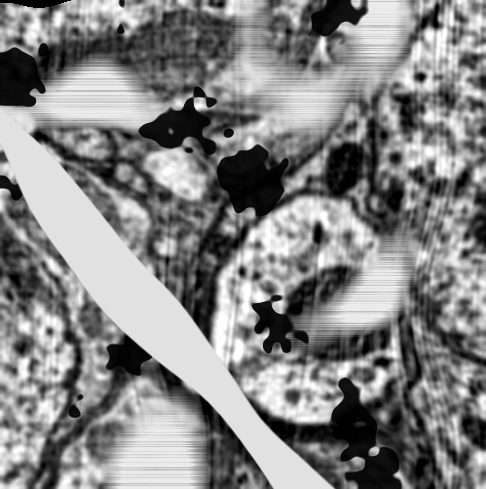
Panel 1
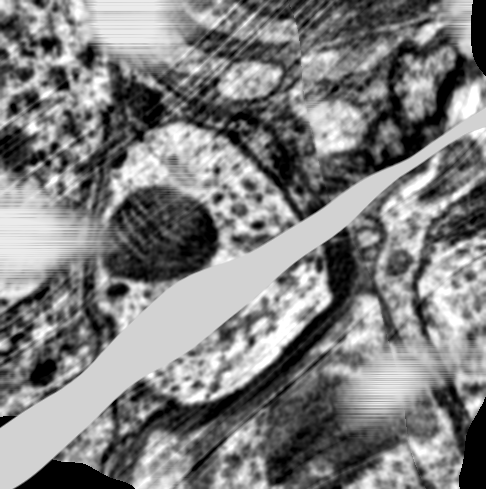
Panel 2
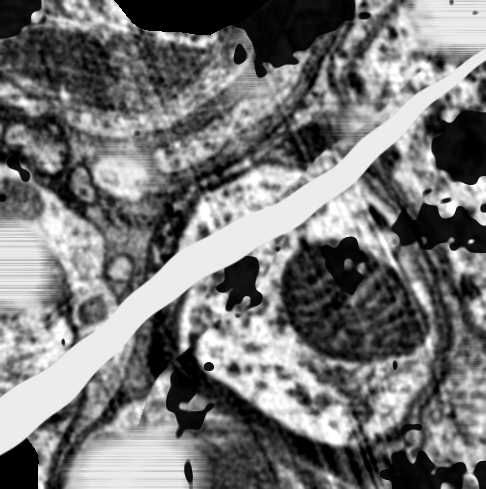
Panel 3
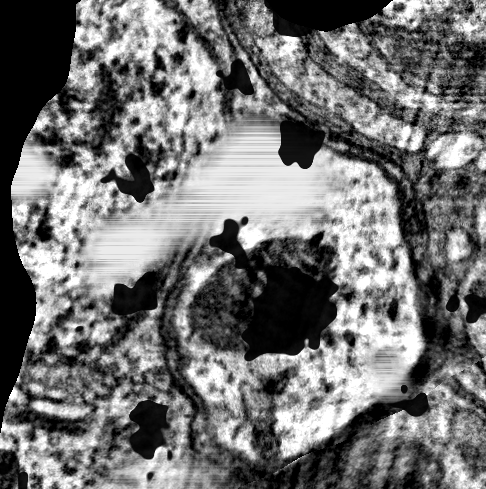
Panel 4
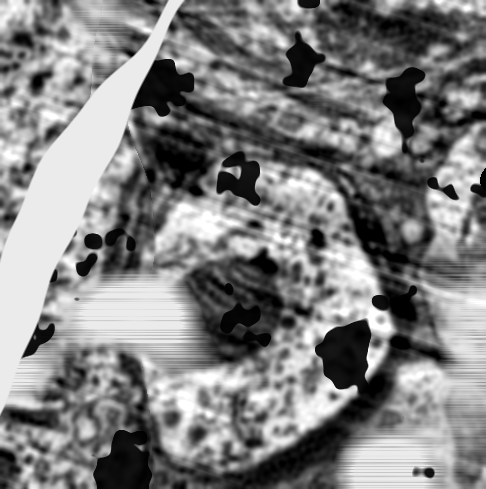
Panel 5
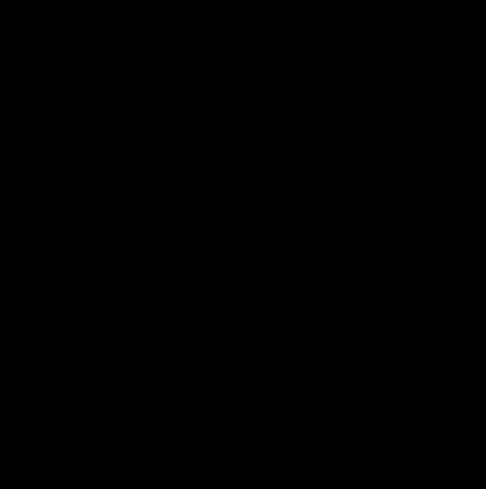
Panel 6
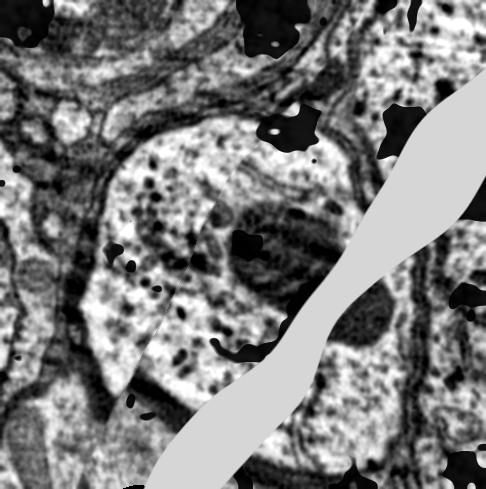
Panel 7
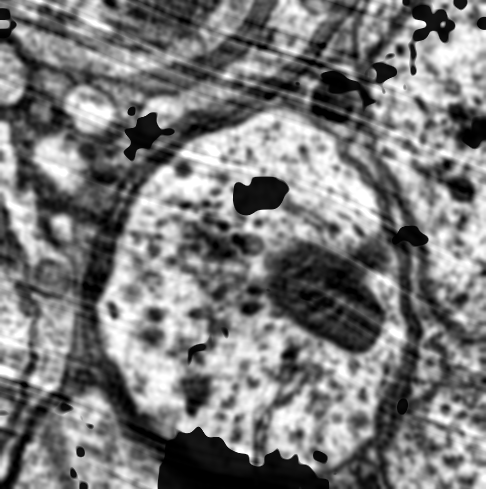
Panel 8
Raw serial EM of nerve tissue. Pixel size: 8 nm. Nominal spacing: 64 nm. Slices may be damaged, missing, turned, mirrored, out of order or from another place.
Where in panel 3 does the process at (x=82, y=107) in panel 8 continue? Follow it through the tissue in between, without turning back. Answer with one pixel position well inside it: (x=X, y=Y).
(x=122, y=177)

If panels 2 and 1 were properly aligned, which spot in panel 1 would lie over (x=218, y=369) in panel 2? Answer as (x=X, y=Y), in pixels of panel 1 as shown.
(x=309, y=401)

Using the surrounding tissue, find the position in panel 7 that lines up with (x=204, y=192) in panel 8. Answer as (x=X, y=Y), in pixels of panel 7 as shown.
(x=155, y=186)

